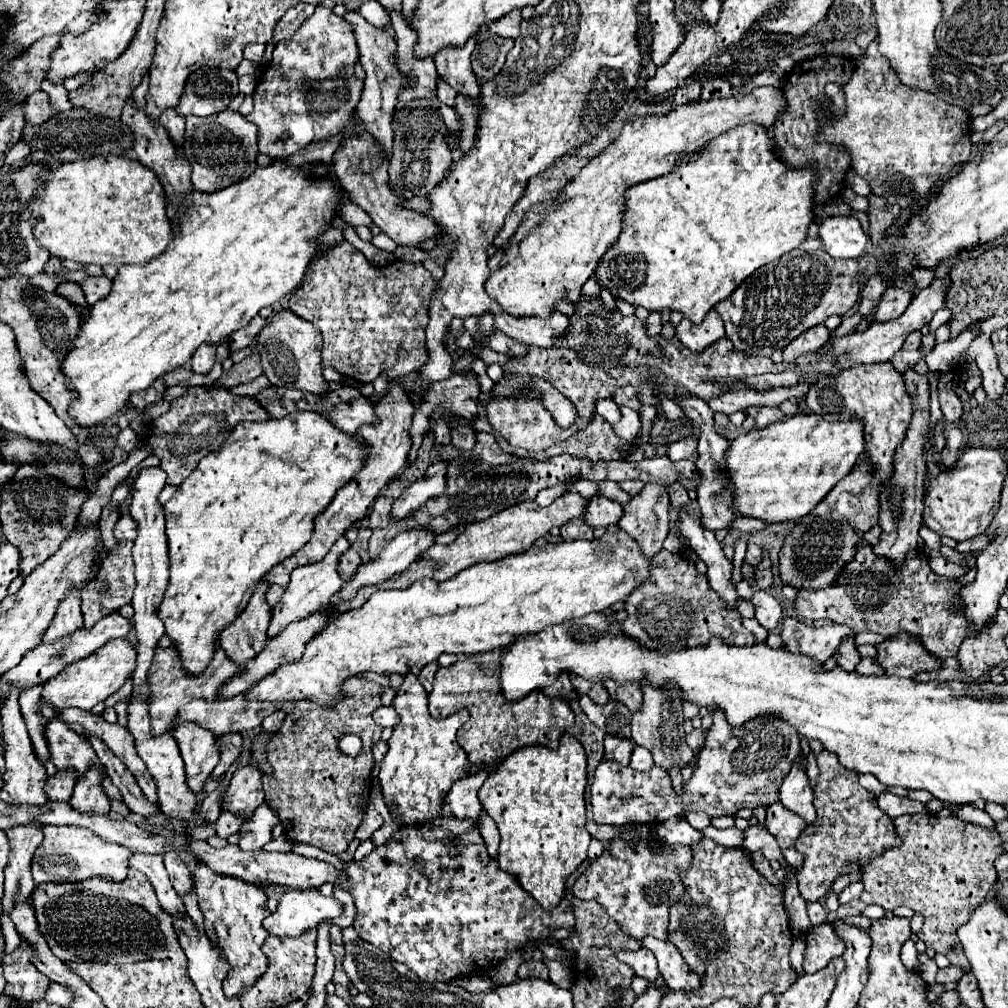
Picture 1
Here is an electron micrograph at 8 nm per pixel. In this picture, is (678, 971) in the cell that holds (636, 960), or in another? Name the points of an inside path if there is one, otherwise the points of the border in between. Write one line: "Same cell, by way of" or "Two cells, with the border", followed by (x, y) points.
Two cells, with the border (642, 946), (646, 947), (646, 950), (652, 951), (652, 954), (655, 955), (659, 973), (662, 975), (670, 991)

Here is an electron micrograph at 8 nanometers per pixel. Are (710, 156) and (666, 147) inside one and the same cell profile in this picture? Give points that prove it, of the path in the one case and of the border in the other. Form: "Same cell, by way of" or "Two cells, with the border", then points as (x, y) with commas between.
Two cells, with the border (684, 159), (695, 151), (702, 150), (707, 143), (711, 142), (711, 139), (722, 135), (725, 131), (743, 126), (745, 123), (751, 122), (771, 129)

